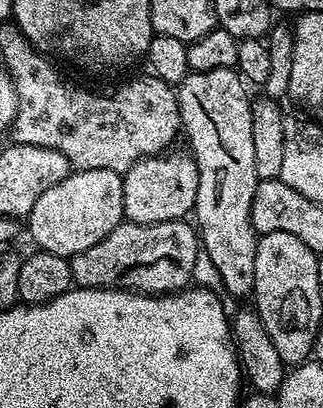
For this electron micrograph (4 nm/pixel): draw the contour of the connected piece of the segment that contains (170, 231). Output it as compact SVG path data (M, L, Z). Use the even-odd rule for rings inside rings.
M185 219L140 225L129 220L119 225L92 248L84 248L70 259L72 280L78 288L133 290L135 294L161 296L177 294L191 285L194 265L200 258L200 238L195 227Z

